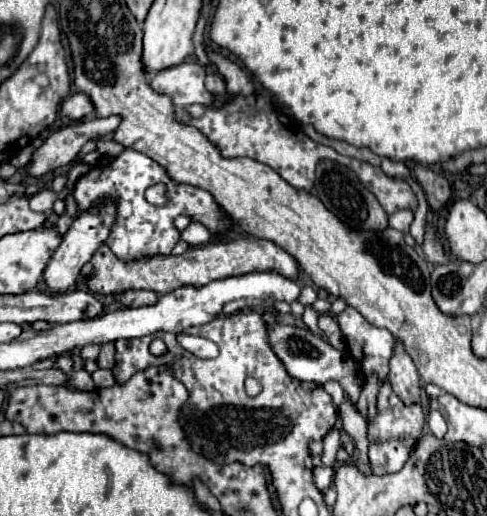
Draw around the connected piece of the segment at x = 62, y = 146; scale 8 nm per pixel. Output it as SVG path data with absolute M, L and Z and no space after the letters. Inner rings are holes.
M110 115L110 117L90 117L88 121L82 121L78 125L64 127L56 133L52 133L34 153L32 163L28 167L28 173L34 177L40 177L60 165L68 165L76 159L86 139L100 139L114 133L114 129L120 125L122 117Z

